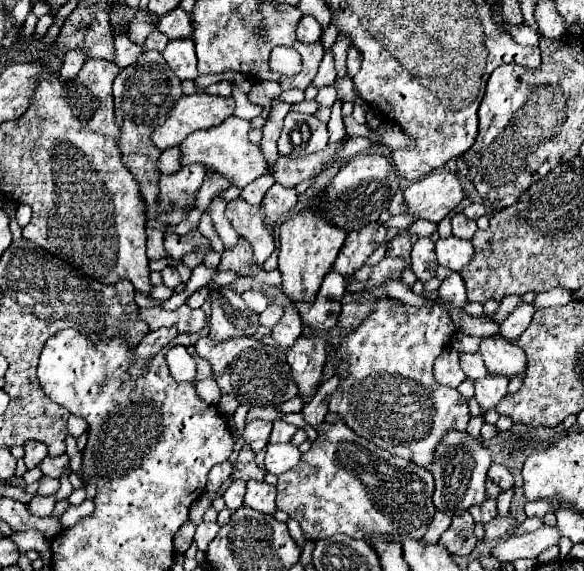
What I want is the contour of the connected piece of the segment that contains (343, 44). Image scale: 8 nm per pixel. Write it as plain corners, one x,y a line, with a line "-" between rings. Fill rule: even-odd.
340,34
338,40
336,40
336,44
332,46
334,58
336,58
336,72
338,72
338,76
346,74
346,50
348,50
350,44
352,44
350,36
348,34

